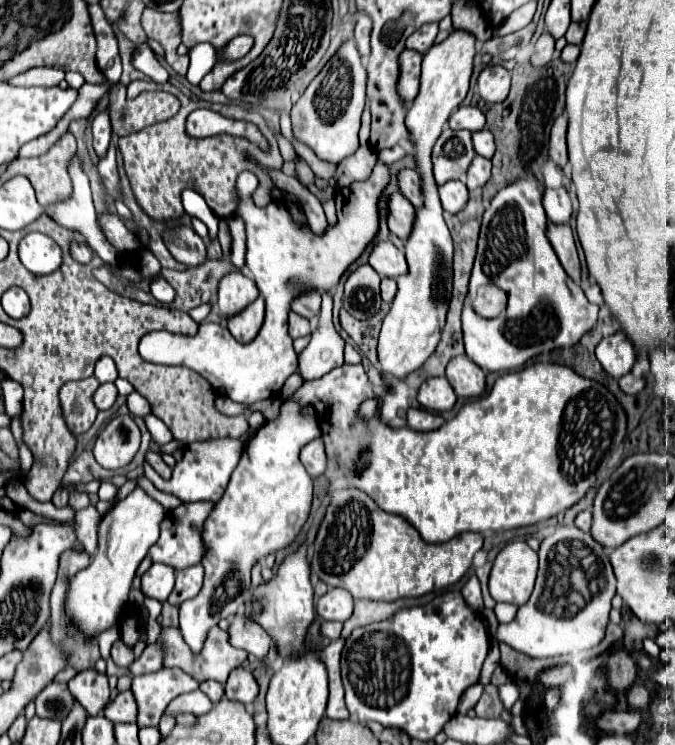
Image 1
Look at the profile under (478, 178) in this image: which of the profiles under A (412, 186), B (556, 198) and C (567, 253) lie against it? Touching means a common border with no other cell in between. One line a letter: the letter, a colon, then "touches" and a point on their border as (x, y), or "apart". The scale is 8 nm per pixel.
A: apart
B: apart
C: apart

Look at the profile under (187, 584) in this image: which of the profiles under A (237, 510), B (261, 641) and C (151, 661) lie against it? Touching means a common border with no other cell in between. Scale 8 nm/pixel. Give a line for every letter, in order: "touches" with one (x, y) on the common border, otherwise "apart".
A: touches (200, 588)
B: apart
C: apart

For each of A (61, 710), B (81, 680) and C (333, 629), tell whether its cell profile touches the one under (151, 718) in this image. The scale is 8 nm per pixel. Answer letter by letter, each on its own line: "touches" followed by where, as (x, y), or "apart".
A: apart
B: apart
C: apart

